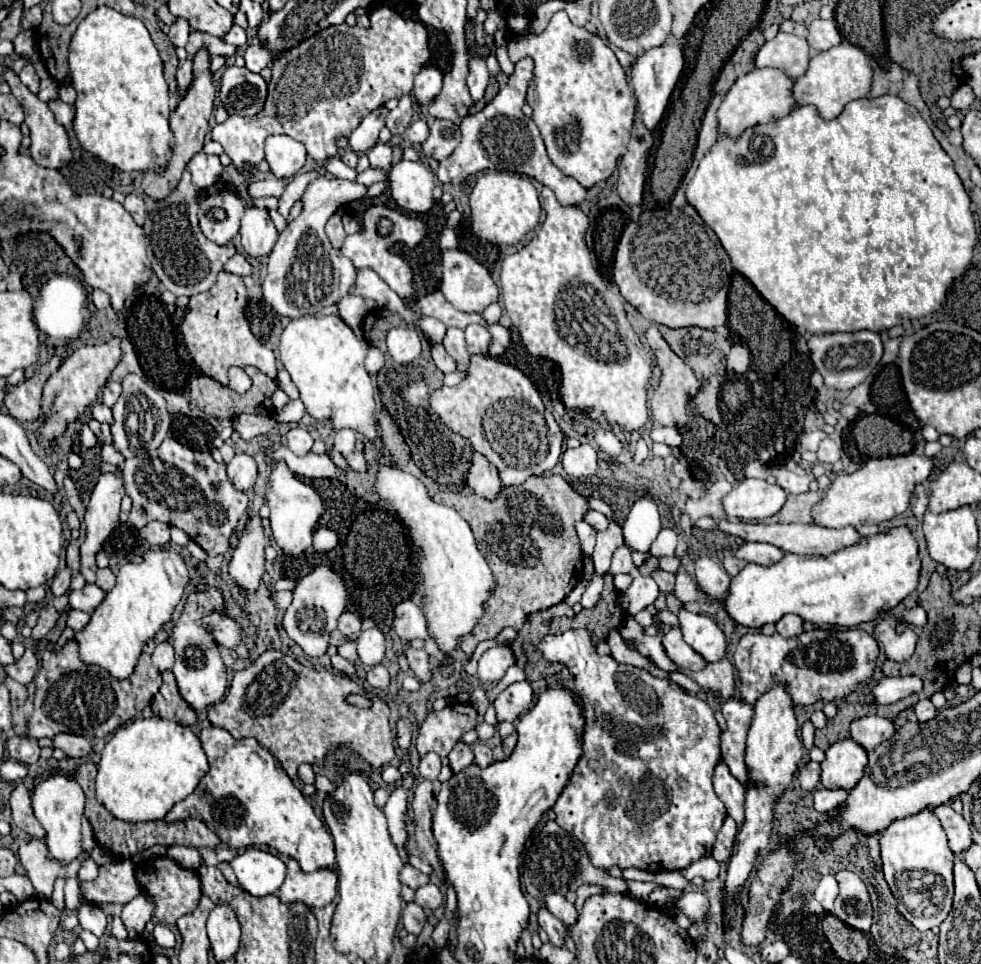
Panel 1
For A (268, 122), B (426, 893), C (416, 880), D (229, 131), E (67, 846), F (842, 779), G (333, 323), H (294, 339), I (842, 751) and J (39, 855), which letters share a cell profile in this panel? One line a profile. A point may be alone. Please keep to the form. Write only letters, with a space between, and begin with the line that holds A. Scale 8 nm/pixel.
A D
B
C
E
F I
G H
J

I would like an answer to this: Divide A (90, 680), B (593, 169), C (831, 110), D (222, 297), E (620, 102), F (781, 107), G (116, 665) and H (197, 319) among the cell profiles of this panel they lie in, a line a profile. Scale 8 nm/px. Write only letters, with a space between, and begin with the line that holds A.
A
B E
C
D H
F
G

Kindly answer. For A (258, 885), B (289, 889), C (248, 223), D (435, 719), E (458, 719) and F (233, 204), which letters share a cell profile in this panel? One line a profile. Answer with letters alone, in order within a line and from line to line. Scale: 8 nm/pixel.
A
B
C
D E
F

